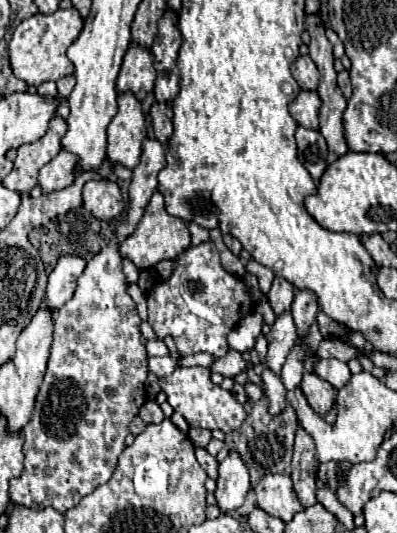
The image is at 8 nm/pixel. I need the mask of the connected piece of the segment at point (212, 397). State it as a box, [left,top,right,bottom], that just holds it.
[161,367,245,433]

